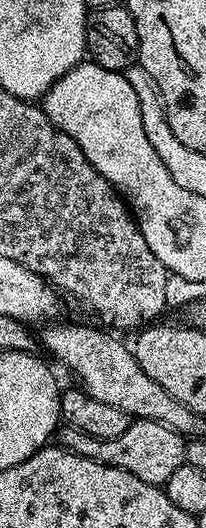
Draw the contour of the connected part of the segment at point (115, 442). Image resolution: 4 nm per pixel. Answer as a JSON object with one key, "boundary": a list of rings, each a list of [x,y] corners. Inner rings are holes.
{"boundary":[[[145,419],[135,420],[128,426],[126,433],[113,439],[90,437],[90,433],[82,433],[82,429],[74,429],[67,425],[61,426],[58,431],[59,446],[65,447],[67,451],[73,451],[87,459],[117,467],[126,473],[134,473],[138,481],[157,485],[163,485],[170,477],[170,473],[174,473],[174,469],[178,469],[178,465],[185,462],[185,442],[185,436],[172,431],[166,425],[158,425],[154,421]]]}

